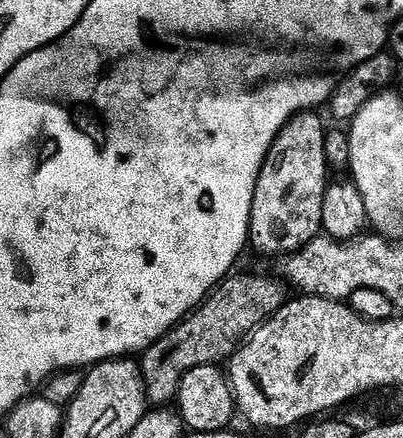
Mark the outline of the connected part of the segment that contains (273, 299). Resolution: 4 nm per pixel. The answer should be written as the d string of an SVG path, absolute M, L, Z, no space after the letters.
M232 274L223 280L214 291L211 292L209 298L202 305L195 308L183 322L178 323L173 330L162 335L153 346L148 347L142 352L141 358L138 360L140 371L143 374L145 393L147 394L148 404L154 405L156 408L166 408L168 405L176 402L179 382L183 375L189 373L191 369L207 364L218 364L221 359L223 361L230 360L231 356L239 350L239 344L251 334L255 328L259 327L266 321L268 315L274 315L280 311L283 304L289 298L289 292L282 287L275 279L266 279L263 275L239 275Z

